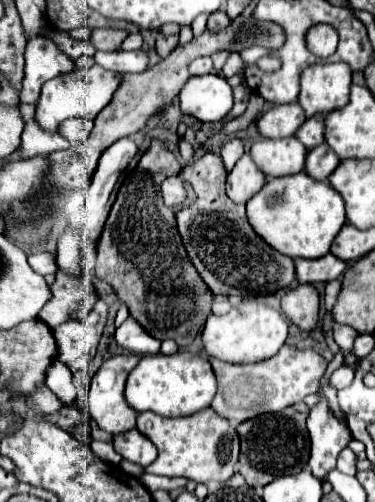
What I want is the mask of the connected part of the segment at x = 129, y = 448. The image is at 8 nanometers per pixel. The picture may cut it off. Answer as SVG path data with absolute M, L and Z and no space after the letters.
M137 429L115 435L113 437L113 447L123 459L127 459L131 463L137 463L141 467L147 467L157 457L155 445L145 435L141 435Z

